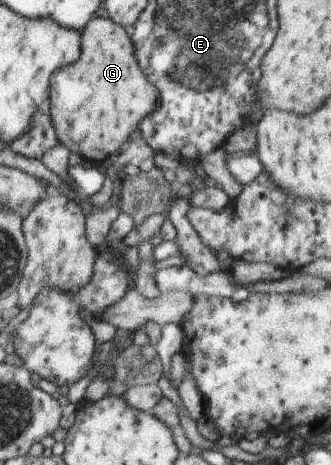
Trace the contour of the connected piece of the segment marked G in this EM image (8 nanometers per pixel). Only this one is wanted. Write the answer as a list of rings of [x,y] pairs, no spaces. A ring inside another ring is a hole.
[[[92,16],[82,32],[82,54],[80,58],[66,66],[58,67],[52,76],[52,94],[49,96],[47,111],[57,132],[59,144],[64,145],[70,152],[77,152],[82,158],[96,162],[112,156],[126,140],[137,130],[139,122],[150,114],[159,104],[161,98],[158,87],[150,84],[142,74],[129,30],[115,23],[110,17]]]

